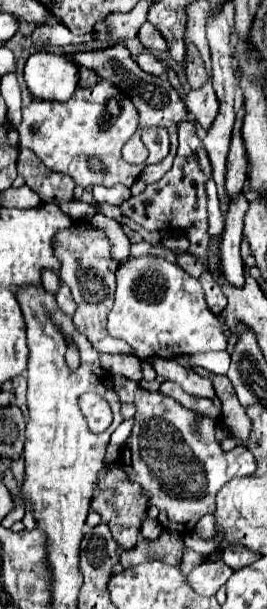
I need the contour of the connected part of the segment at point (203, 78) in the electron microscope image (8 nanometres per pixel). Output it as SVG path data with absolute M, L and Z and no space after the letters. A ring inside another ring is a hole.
M188 45L188 51L186 51L186 75L188 75L188 83L190 83L192 89L200 89L208 81L206 67L204 67L204 61L202 61L200 51L196 49L196 45Z

